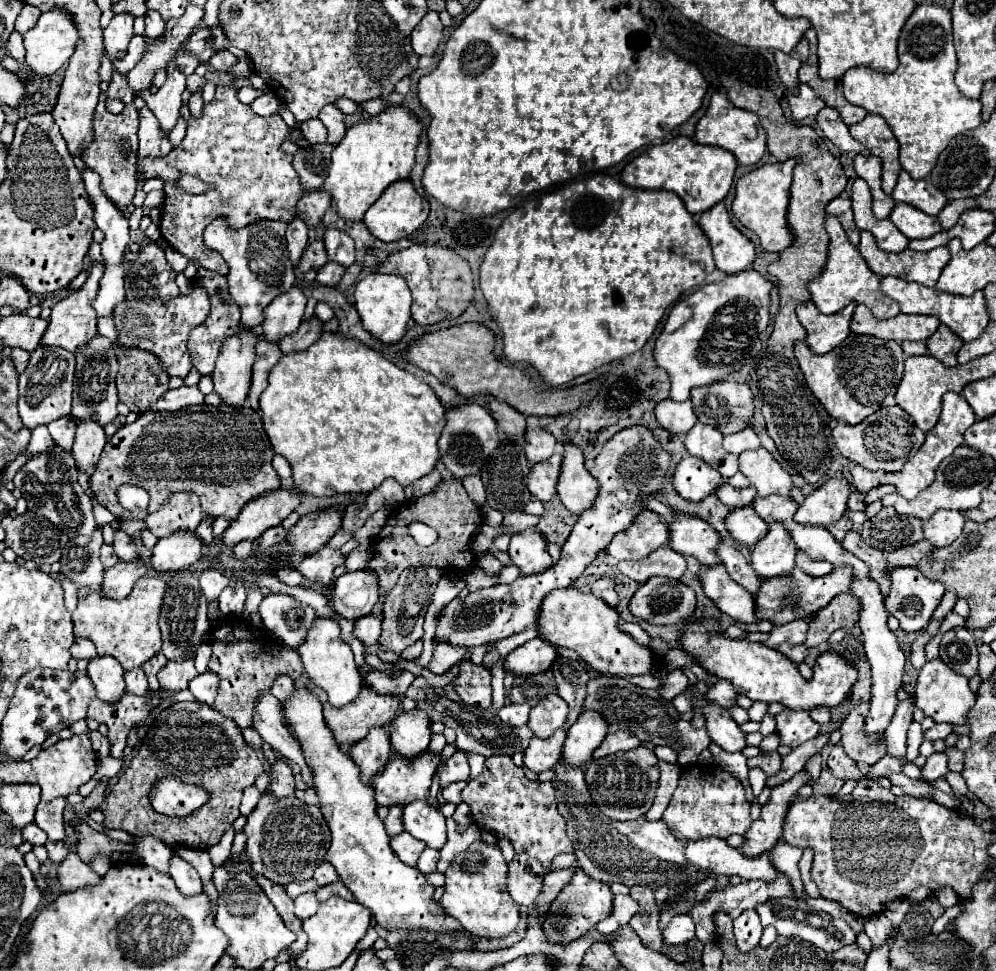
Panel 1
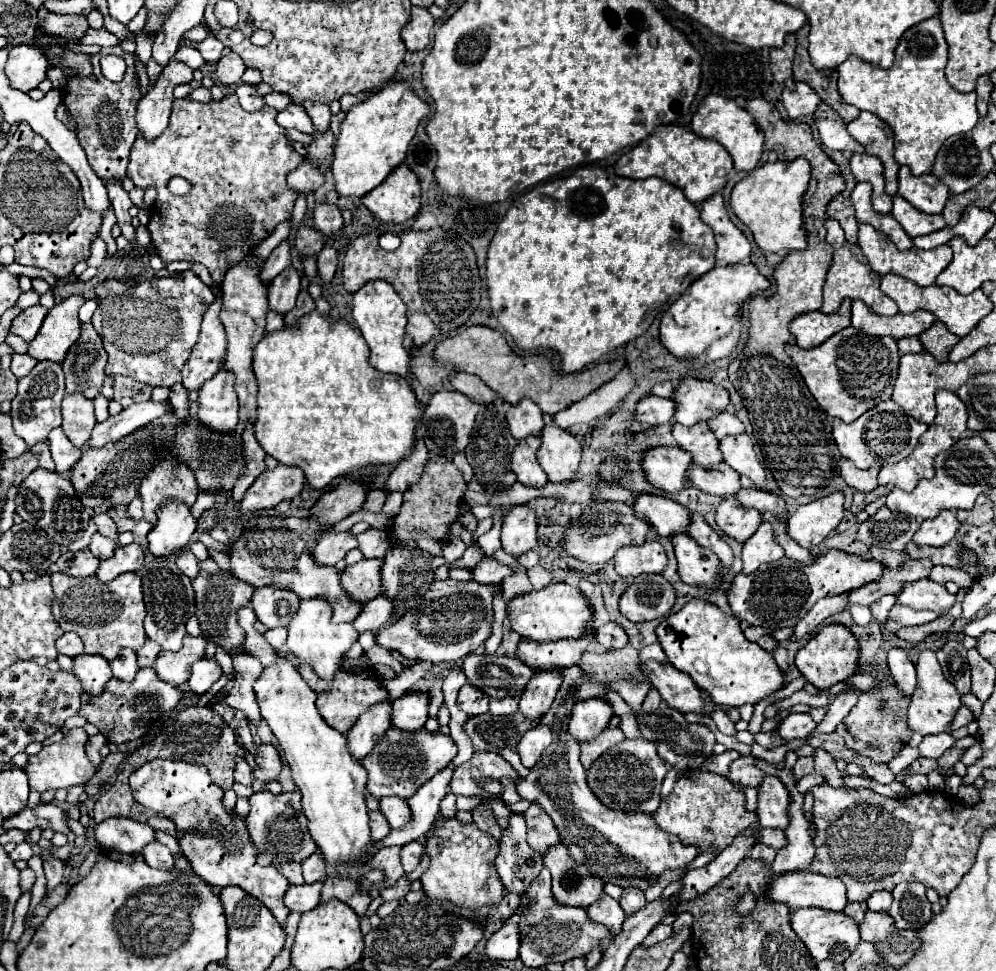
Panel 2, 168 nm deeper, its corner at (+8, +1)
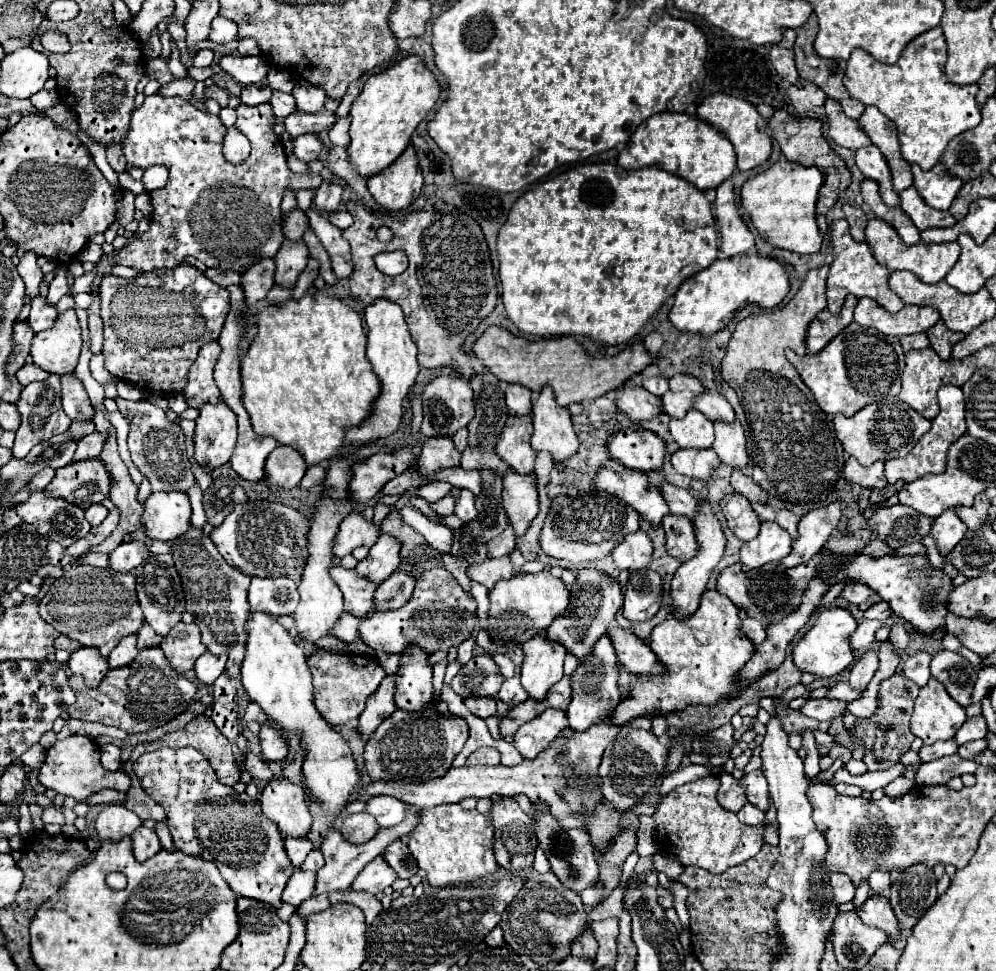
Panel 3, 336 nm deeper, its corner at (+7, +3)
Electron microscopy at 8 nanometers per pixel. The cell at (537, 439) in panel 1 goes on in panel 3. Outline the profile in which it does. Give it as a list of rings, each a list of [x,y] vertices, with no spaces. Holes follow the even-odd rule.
[[[507,384],[505,386],[505,402],[513,414],[517,414],[517,416],[529,414],[531,402],[533,402],[533,392],[521,384]]]

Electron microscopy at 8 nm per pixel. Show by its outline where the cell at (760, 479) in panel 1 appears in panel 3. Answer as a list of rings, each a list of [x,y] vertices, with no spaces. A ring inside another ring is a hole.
[[[715,420],[715,440],[711,448],[717,452],[723,464],[729,464],[737,470],[743,470],[749,462],[745,448],[745,432],[737,420],[735,422]]]

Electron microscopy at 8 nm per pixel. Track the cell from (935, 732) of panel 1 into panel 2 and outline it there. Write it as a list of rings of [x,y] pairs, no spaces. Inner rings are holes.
[[[962,704],[962,706],[960,706],[960,710],[958,710],[958,714],[956,714],[956,718],[954,718],[954,722],[952,722],[952,726],[948,728],[948,732],[954,732],[954,730],[958,730],[958,728],[966,726],[966,724],[970,724],[972,720],[974,720],[972,712]]]

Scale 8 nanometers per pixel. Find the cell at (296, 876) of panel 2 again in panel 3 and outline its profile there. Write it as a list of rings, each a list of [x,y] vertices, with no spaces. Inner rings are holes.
[[[287,836],[285,838],[285,850],[287,850],[287,854],[289,854],[289,860],[291,860],[291,864],[297,868],[303,860],[305,860],[305,856],[311,852],[311,842],[305,838],[305,840],[293,840],[291,836]]]

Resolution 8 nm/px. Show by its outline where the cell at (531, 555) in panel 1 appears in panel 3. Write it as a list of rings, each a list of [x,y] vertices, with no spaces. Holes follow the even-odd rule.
[[[509,470],[503,478],[503,508],[515,534],[521,536],[527,532],[531,520],[539,512],[537,500],[537,480],[535,474],[521,476]]]

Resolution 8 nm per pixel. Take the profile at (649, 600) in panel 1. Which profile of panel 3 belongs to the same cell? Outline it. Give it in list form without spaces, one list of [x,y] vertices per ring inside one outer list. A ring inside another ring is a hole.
[[[637,570],[625,584],[623,616],[631,622],[645,622],[653,618],[661,606],[663,580],[653,570]]]

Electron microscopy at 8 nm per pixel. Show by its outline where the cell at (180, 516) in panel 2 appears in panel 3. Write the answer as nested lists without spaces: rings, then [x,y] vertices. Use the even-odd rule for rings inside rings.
[[[153,492],[143,502],[143,526],[149,538],[169,542],[189,530],[191,504],[185,492]]]

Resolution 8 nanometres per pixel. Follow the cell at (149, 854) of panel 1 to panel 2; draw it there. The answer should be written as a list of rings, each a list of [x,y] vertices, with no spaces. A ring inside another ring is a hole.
[[[108,818],[94,830],[96,842],[104,850],[120,850],[122,854],[140,854],[144,846],[156,840],[148,824],[130,818]]]

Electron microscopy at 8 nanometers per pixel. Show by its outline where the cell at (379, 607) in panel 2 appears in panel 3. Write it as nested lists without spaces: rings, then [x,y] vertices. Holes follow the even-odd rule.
[[[395,570],[385,582],[379,584],[375,592],[377,610],[397,610],[401,608],[415,590],[415,578],[411,572]]]

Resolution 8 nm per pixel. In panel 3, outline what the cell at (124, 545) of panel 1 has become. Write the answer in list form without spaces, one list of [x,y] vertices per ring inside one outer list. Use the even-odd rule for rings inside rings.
[[[91,504],[87,510],[85,510],[85,520],[91,524],[91,526],[99,526],[105,518],[107,518],[107,508],[103,504]]]

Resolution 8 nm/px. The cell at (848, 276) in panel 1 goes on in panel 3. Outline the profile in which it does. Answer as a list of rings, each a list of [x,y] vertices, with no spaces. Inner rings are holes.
[[[847,220],[831,222],[831,246],[833,246],[835,258],[829,266],[829,276],[827,276],[827,310],[833,312],[833,316],[841,312],[841,306],[847,294],[853,294],[857,298],[863,298],[863,296],[873,298],[877,304],[881,304],[889,312],[899,312],[905,306],[901,298],[889,288],[889,270],[875,260],[869,244],[855,242],[851,238]]]

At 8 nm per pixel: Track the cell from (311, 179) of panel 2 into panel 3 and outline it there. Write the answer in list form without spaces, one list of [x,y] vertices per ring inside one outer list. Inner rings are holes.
[[[305,134],[305,136],[297,136],[293,138],[293,152],[299,160],[303,162],[311,162],[315,158],[321,156],[321,140],[313,134]]]

